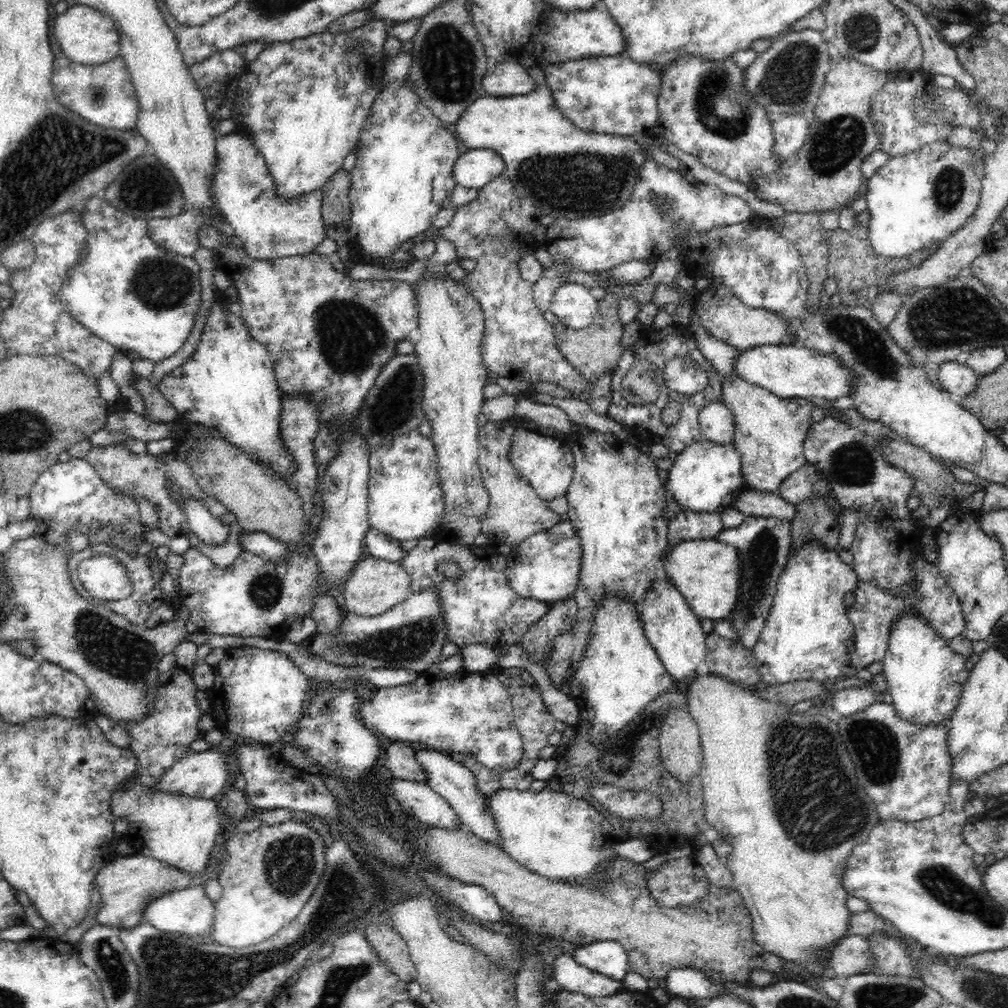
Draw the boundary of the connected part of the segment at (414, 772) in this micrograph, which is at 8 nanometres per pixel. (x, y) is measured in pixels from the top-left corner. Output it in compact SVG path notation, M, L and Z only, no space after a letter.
M403 741L385 742L384 767L388 768L394 779L412 780L425 784L427 782L424 768L422 768L415 750L411 744Z

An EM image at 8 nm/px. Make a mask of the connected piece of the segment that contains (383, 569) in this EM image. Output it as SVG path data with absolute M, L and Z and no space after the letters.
M376 557L360 560L352 572L352 576L344 584L345 613L358 616L378 616L404 602L411 594L410 575L399 561L387 561Z

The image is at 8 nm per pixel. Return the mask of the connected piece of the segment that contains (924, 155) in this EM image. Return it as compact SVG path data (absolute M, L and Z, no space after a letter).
M933 142L914 152L892 157L868 178L865 199L870 211L870 243L876 255L902 258L934 245L940 246L974 214L981 195L981 179L974 173L975 161L968 149L951 143Z

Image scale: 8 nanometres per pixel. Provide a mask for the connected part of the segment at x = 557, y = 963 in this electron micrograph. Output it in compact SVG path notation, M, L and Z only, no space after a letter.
M570 954L559 955L552 962L552 982L546 991L566 990L590 996L612 996L625 989L622 981L578 965Z

